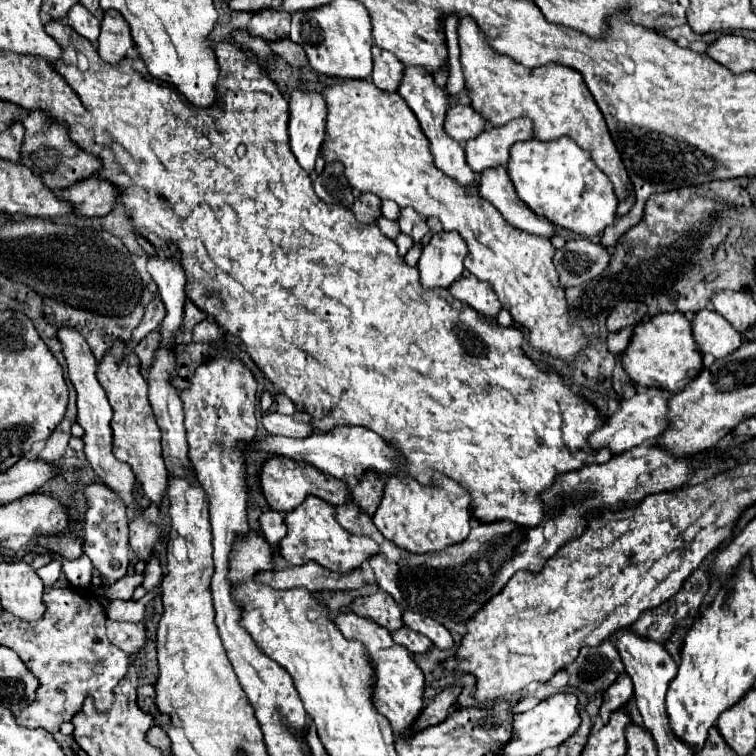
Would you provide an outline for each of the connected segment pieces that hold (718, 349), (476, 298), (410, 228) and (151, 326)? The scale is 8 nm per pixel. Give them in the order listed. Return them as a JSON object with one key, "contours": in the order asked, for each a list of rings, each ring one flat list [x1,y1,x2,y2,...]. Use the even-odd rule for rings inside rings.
{"contours":[[[707,308,693,314,691,328,699,350,715,358,723,358,743,344,741,334,721,314]],[[475,276,455,280,449,286,449,292,457,300,469,304,475,312,479,312,483,316,489,316,489,318,495,318,503,308,503,306,499,306,499,300,497,300,495,292,489,288,489,284,477,280]],[[409,208,401,210,397,222,399,222,401,232,409,234,415,242,421,242,421,238,429,232,429,226,425,224,425,218,421,214,417,214,415,210,409,210]],[[153,296,153,300,147,304,147,310,145,310,145,316,141,320,141,324,133,330,133,336,129,340,129,346,135,346,141,338,145,338,149,332,153,330,159,330,161,328,161,322,165,318,165,306,161,302,161,298]]]}

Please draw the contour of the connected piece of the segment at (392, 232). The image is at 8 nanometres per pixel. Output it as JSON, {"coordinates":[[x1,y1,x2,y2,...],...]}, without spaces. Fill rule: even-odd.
{"coordinates":[[379,216,379,218,377,218,377,226,381,228,381,232,383,232,385,236,389,236,389,238,393,238,393,240,395,240,395,236,399,234,397,222,395,222,395,220,389,220,389,218,385,218,385,216]]}

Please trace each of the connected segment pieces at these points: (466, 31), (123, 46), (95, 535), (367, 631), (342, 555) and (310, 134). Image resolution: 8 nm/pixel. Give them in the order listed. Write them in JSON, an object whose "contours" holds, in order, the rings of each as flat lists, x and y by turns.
{"contours":[[[469,16,459,22,457,36,461,46,459,60,465,74,465,90,471,98,471,106,477,112,487,116,493,126,503,126,509,120,527,116,535,124,535,138,543,142,557,140,561,136,573,138,583,150,591,152,595,164,613,182,619,200,625,200,631,186,629,176,607,130,605,118,599,106,595,104,589,88,585,86,583,76,577,70,561,66,557,62,549,62,537,68,525,68,513,58,495,52,489,46,485,32]],[[107,10,101,22,101,36,97,40,97,52,105,62,119,62,125,58,127,50,133,46,133,36,127,32,127,22,117,14,117,10]],[[89,484,85,488,89,510,85,514,85,544,83,552,91,558,93,566,107,578,105,586,117,582,125,572,129,564,129,518,127,508,121,504,121,498,111,490,105,488,105,484]],[[347,610,341,612,335,620,335,626,341,630,341,634,347,640,357,640,365,646,369,660,373,660,373,672,375,672,375,680,373,680,373,704,377,708,379,714,383,714,389,722,391,728,401,734,401,736,409,736,409,724,413,724,415,716,419,716,423,704,423,672,421,668,411,660,409,650,397,646,391,640,391,634,385,632,385,628,379,628,377,622,369,620,369,618,361,618,355,612]],[[307,496,297,508,285,514,287,524,287,536,279,542,281,556,293,564,305,564,309,560,319,562,321,566,337,572,349,572,353,568,359,568,363,560,373,556,377,552,377,544,369,536,355,536,341,528,333,516,333,506,317,496]],[[293,90,289,100,289,138,299,164,311,172,325,138,327,102,321,92]]]}

